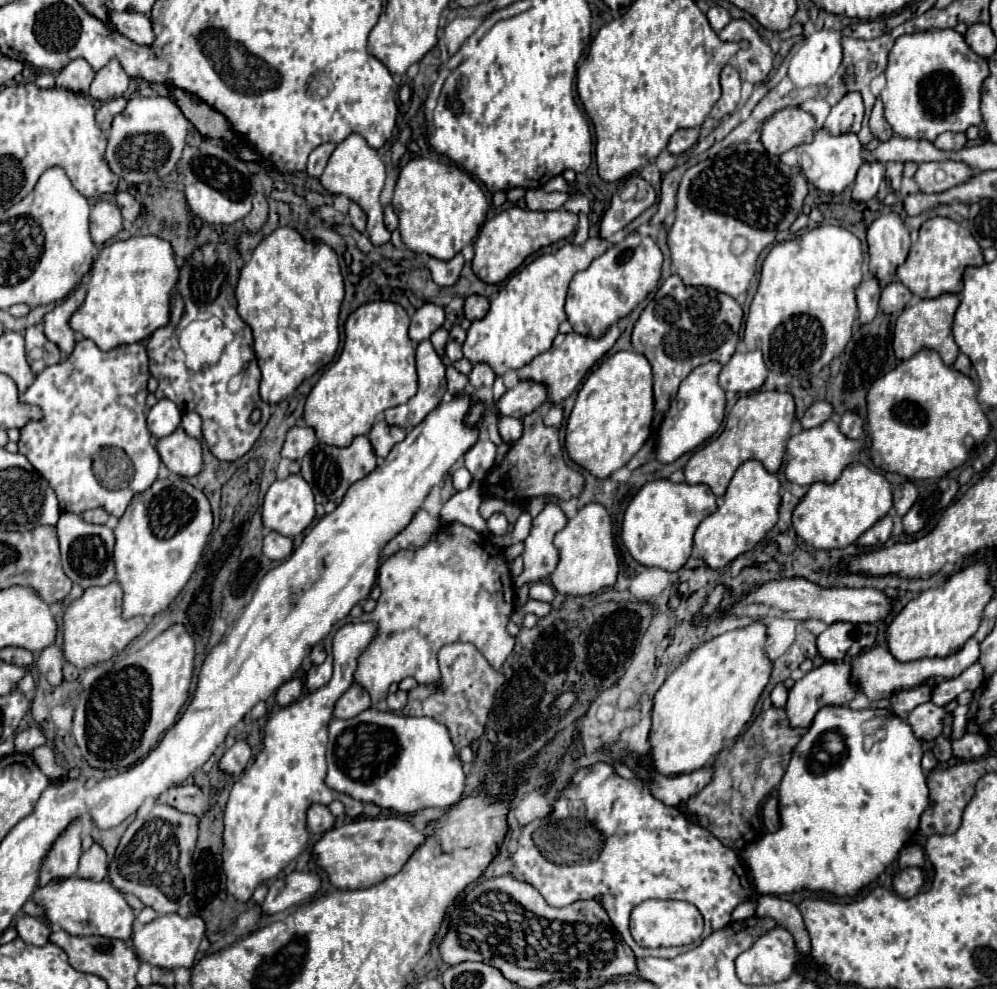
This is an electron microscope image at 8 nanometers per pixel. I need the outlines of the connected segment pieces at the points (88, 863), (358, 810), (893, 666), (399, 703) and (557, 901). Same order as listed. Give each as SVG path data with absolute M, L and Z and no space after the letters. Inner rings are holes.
M93 844L87 852L83 852L79 860L79 878L89 878L89 880L105 880L107 878L107 852L103 850L101 844Z
M341 794L341 798L345 798L345 812L349 818L357 818L363 814L363 802L359 802L347 794Z
M969 638L959 652L955 652L953 656L947 656L947 658L921 658L921 660L913 660L913 662L897 662L885 646L877 646L877 648L863 652L861 656L857 656L853 660L853 664L851 664L853 680L861 682L861 692L865 692L869 696L869 700L891 698L899 690L909 690L909 688L921 686L931 678L945 678L945 680L957 678L961 672L965 672L971 664L975 664L979 660L979 652L981 652L979 642L975 638Z
M403 690L387 696L387 706L389 706L389 710L393 710L393 712L403 710L405 704L407 704L407 692L403 692Z
M597 762L583 770L579 769L577 776L571 779L559 800L555 802L553 814L549 814L549 818L545 820L535 820L533 824L527 824L521 828L519 848L513 854L513 862L517 864L517 868L511 872L511 876L535 886L551 906L569 906L577 900L599 898L613 926L619 930L619 934L635 952L635 956L675 958L677 954L683 954L695 946L695 944L689 944L679 948L653 950L653 948L641 948L639 944L635 944L635 940L629 934L629 914L643 900L673 898L673 900L683 900L697 906L705 918L705 932L701 936L703 940L711 932L727 926L731 922L731 912L741 902L745 902L751 894L751 888L743 888L743 876L739 876L735 868L739 864L739 858L731 848L723 846L707 828L689 824L677 808L671 808L659 802L641 778L625 780L615 772L611 764L605 764L605 762ZM537 830L541 830L541 840L545 842L545 846L549 842L549 848L553 848L551 852L545 852L537 844Z

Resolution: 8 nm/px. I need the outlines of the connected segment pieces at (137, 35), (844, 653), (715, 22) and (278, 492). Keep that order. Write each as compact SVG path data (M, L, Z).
M109 12L109 20L111 26L127 36L129 40L137 42L137 44L145 44L151 46L155 42L155 32L153 32L153 24L149 20L147 14L139 14L139 12Z
M837 622L819 634L817 650L825 660L845 660L875 646L875 636L875 626L871 624Z
M713 6L713 8L709 8L707 18L709 18L709 22L711 22L711 28L713 28L715 32L719 32L719 30L731 20L731 14L729 14L725 8L721 8L721 6Z
M289 474L283 480L275 480L265 494L261 518L263 518L263 526L269 530L275 530L291 538L299 536L315 518L315 500L311 494L311 486L307 486L307 482L299 474Z

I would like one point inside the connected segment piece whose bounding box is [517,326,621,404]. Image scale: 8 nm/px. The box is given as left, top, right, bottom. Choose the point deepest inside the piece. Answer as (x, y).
(563, 367)

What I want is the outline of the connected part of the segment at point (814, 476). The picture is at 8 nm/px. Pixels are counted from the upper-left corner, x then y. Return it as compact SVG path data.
M833 420L823 422L817 428L803 430L787 440L787 460L785 476L793 484L809 486L813 482L835 482L841 476L841 470L853 462L853 452L859 448L859 440L849 440L839 432L839 426Z

